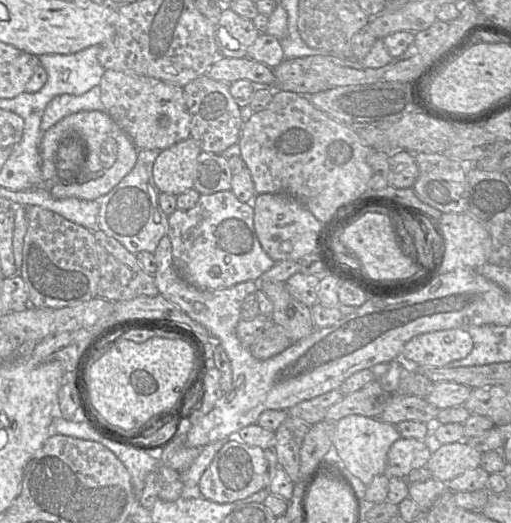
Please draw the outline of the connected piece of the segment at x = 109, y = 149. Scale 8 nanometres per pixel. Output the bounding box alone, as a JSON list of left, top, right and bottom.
[42,111,138,200]

